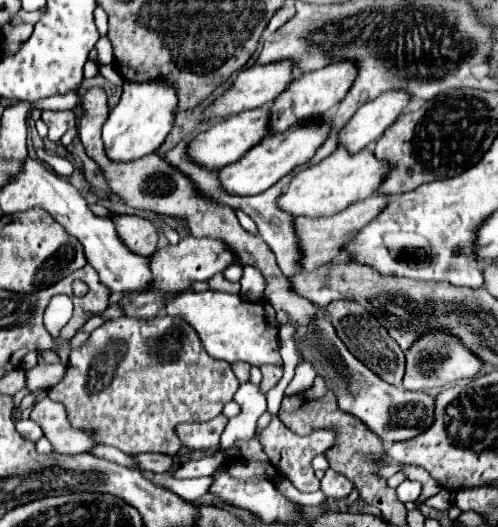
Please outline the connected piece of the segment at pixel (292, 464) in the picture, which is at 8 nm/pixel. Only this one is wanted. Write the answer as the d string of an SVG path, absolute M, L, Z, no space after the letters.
M277 417L269 423L269 427L265 427L265 429L259 431L259 441L261 441L263 451L267 453L271 465L273 465L285 479L289 479L299 491L317 491L317 489L319 489L319 479L317 479L315 473L313 473L311 461L313 461L313 457L317 457L317 455L325 453L327 449L331 449L331 445L335 445L335 439L337 439L335 429L327 429L327 427L315 429L315 431L311 431L309 435L301 437L301 435L293 433L291 429L287 429Z

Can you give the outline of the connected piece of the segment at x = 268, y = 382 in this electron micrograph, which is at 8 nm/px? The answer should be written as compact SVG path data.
M263 365L261 367L261 373L263 373L263 381L261 381L259 389L261 389L261 393L267 393L271 387L277 385L277 381L283 375L283 369L277 367L277 365Z

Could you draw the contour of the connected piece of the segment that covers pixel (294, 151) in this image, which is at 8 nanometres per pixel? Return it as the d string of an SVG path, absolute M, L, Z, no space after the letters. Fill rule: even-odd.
M309 121L309 123L303 123L303 125L291 127L291 129L283 131L283 133L269 135L259 145L249 149L239 161L223 167L219 171L219 181L229 193L235 193L235 195L263 193L265 189L275 185L281 177L291 173L295 167L307 165L311 161L311 157L315 155L315 151L327 141L329 133L331 133L331 123Z

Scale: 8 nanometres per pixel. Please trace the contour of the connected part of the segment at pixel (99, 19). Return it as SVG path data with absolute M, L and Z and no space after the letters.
M95 9L94 11L95 24L100 33L100 37L107 35L108 32L108 15L103 9Z

